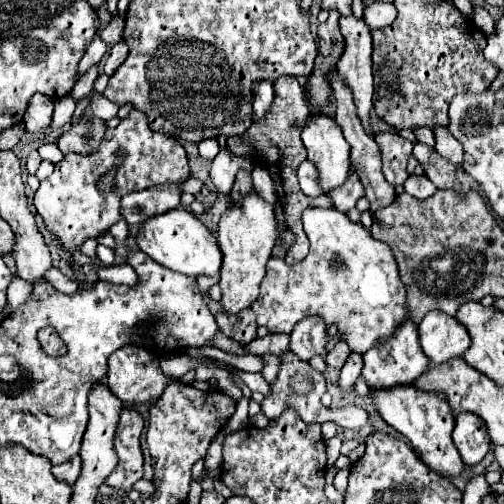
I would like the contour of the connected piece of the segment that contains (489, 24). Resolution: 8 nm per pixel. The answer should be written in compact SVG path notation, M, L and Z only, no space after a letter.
M474 4L474 24L476 24L486 36L494 36L494 34L496 34L496 26L494 26L492 16L490 16L482 6L476 6L476 4Z

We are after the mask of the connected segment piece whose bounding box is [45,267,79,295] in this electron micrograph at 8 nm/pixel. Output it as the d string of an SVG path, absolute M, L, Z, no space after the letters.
M52 267L45 276L46 280L51 283L58 291L64 294L73 294L78 290L79 284L76 280L66 277L55 267Z

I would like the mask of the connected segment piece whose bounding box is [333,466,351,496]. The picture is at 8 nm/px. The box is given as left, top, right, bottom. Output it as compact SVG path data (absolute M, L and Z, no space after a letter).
M350 466L340 469L334 480L333 480L333 485L335 486L335 488L337 488L337 490L339 491L340 494L342 494L343 496L346 493L346 488L347 488L347 484L348 484L348 476L350 473Z

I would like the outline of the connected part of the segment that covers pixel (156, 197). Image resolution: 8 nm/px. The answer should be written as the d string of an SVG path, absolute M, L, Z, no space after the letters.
M154 186L122 196L122 218L128 224L144 224L148 218L168 212L180 204L178 186Z

